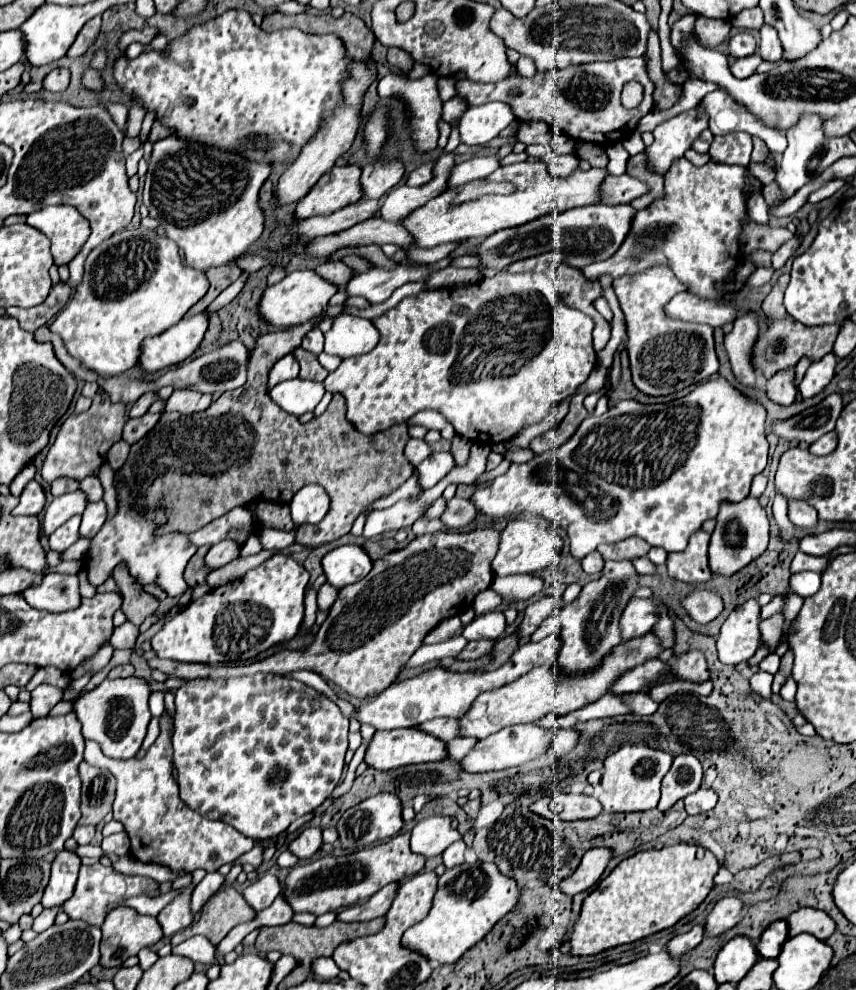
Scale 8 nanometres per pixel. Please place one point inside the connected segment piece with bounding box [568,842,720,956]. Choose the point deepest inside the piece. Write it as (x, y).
(651, 890)

